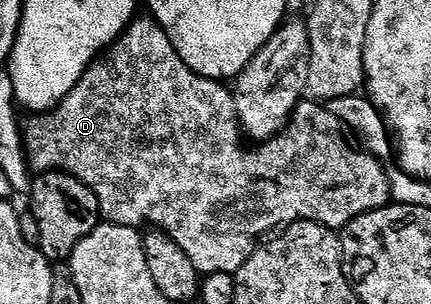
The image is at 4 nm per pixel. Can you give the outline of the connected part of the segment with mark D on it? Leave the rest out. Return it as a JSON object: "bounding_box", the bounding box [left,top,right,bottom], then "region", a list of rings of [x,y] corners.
{"bounding_box":[22,17,389,276],"region":[[[137,17],[128,24],[123,35],[112,46],[88,66],[78,85],[70,89],[70,93],[55,111],[36,113],[28,117],[28,120],[26,118],[23,120],[22,138],[28,156],[28,165],[33,172],[65,171],[66,174],[82,181],[82,185],[89,187],[94,197],[98,197],[100,217],[105,223],[117,223],[123,227],[137,229],[151,225],[157,231],[165,231],[182,249],[182,253],[186,253],[186,257],[194,261],[201,276],[235,273],[239,267],[246,265],[248,258],[256,251],[258,241],[271,236],[277,229],[295,225],[302,219],[308,219],[311,223],[318,223],[322,227],[341,229],[354,217],[365,215],[367,211],[377,211],[379,207],[389,206],[388,173],[385,164],[380,164],[374,156],[367,155],[364,151],[352,151],[344,124],[338,117],[334,117],[334,113],[328,111],[327,106],[315,101],[299,102],[288,123],[285,124],[284,130],[272,139],[261,142],[256,147],[257,151],[247,151],[244,148],[246,139],[234,109],[233,92],[221,80],[207,79],[194,74],[182,61],[182,57],[178,57],[170,37],[166,37],[166,33],[158,26],[156,20],[151,17],[145,19]]]}

